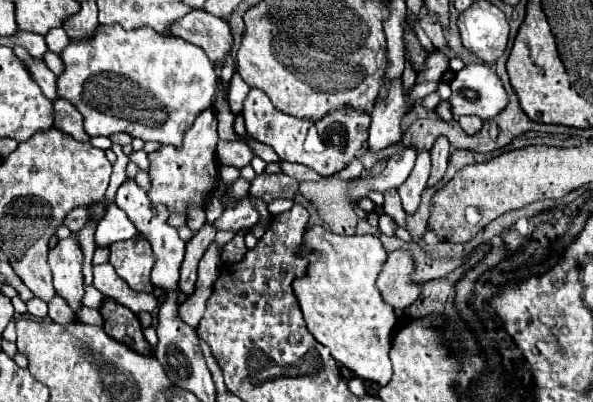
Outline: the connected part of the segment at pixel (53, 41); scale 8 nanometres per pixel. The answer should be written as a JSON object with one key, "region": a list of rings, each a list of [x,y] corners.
{"region":[[[52,28],[44,38],[46,38],[46,44],[48,44],[48,50],[54,52],[54,54],[62,52],[62,48],[68,44],[68,34],[62,28]]]}

